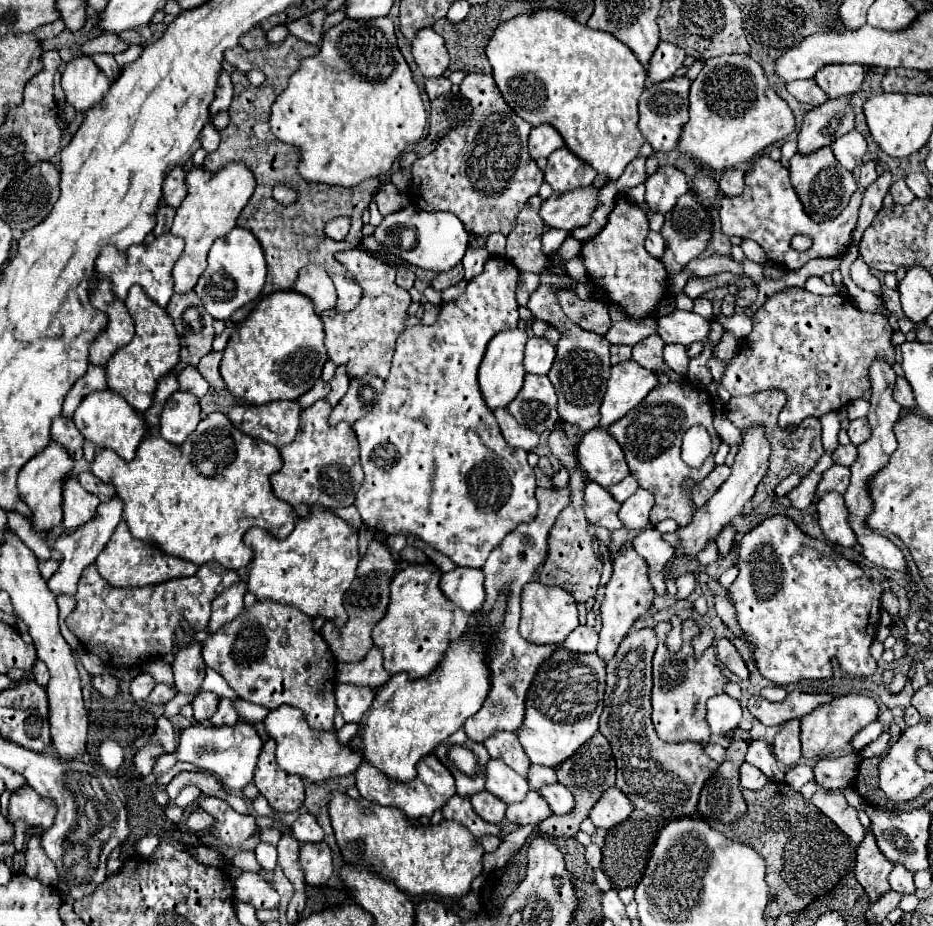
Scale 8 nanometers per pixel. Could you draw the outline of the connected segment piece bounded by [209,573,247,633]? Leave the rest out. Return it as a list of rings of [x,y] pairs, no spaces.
[[[241,573],[241,579],[225,589],[213,603],[213,613],[211,613],[211,623],[209,623],[209,633],[217,631],[231,619],[235,619],[243,611],[243,595],[247,591],[247,573]]]

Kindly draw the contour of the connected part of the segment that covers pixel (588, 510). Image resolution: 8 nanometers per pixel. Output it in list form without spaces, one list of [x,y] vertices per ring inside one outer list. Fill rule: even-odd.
[[[593,481],[587,483],[585,497],[583,497],[583,511],[591,523],[599,523],[599,525],[607,527],[609,531],[621,529],[623,523],[617,517],[619,507],[621,507],[621,503],[617,503],[607,489],[599,487]]]

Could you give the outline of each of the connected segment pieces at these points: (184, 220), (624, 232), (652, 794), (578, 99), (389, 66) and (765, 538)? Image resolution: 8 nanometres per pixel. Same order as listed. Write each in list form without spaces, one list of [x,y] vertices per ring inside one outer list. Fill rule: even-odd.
[[[231,161],[215,173],[203,169],[203,165],[193,165],[187,173],[187,187],[189,187],[189,193],[183,199],[181,207],[177,209],[177,215],[171,227],[173,235],[179,235],[185,239],[185,249],[173,267],[175,293],[191,291],[195,287],[199,275],[205,271],[207,253],[213,241],[219,235],[227,235],[227,231],[231,231],[237,225],[237,217],[241,209],[247,205],[249,197],[255,191],[255,175],[241,161]]]
[[[619,197],[613,211],[609,213],[607,225],[597,237],[583,243],[581,249],[585,269],[589,271],[589,281],[603,287],[607,291],[607,299],[625,307],[629,317],[635,321],[643,321],[645,317],[655,315],[655,307],[665,299],[669,291],[669,279],[663,263],[653,259],[643,247],[647,233],[649,223],[645,213],[625,197]]]
[[[653,629],[633,631],[619,643],[617,653],[607,663],[605,709],[599,731],[611,743],[617,761],[617,787],[631,795],[635,809],[663,819],[677,819],[677,815],[693,815],[697,811],[699,791],[717,763],[695,741],[667,743],[657,737],[651,721],[651,659],[655,647]]]
[[[541,9],[537,13],[525,13],[525,15],[519,15],[503,25],[497,27],[497,31],[493,33],[489,45],[487,45],[487,59],[491,61],[491,67],[493,67],[493,77],[495,77],[495,83],[503,95],[503,99],[507,101],[507,105],[519,115],[523,117],[527,123],[531,125],[551,125],[555,127],[561,137],[565,139],[565,145],[579,157],[583,159],[585,163],[589,163],[597,173],[603,173],[607,175],[609,179],[619,179],[625,171],[625,167],[639,155],[639,149],[643,145],[643,135],[639,135],[639,127],[637,127],[637,101],[639,101],[639,95],[643,93],[645,89],[645,79],[647,79],[647,73],[643,69],[643,65],[639,63],[639,59],[633,55],[631,49],[627,49],[625,43],[621,43],[615,35],[611,33],[605,33],[605,31],[597,31],[597,29],[591,29],[587,25],[581,25],[577,23],[573,17],[557,11],[557,9]]]
[[[389,17],[349,19],[325,31],[317,57],[303,59],[299,71],[291,75],[287,89],[277,97],[271,111],[271,131],[283,143],[301,149],[299,173],[305,181],[353,187],[369,177],[391,171],[393,161],[425,135],[427,111],[413,73],[397,47],[395,25]]]
[[[773,515],[769,519],[765,519],[763,523],[759,523],[757,527],[753,527],[737,545],[737,563],[735,567],[739,569],[739,575],[735,579],[735,583],[729,587],[729,601],[733,603],[735,607],[735,619],[737,619],[737,625],[739,629],[743,631],[747,643],[753,647],[753,657],[755,657],[755,663],[757,663],[757,669],[759,673],[769,679],[771,683],[775,685],[789,685],[789,683],[797,683],[801,679],[829,679],[833,675],[833,665],[831,665],[831,659],[837,659],[841,669],[855,675],[855,677],[869,677],[875,673],[877,669],[877,663],[875,659],[869,655],[869,645],[871,641],[875,639],[875,633],[879,629],[879,605],[881,605],[881,587],[879,583],[875,583],[857,563],[841,557],[841,555],[831,555],[829,549],[825,549],[825,545],[821,545],[819,541],[811,539],[809,535],[805,535],[797,525],[795,521],[791,521],[789,517],[785,515]]]

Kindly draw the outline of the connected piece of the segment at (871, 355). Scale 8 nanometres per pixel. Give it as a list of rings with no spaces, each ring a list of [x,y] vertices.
[[[789,287],[789,289],[783,289],[783,291],[775,293],[773,297],[769,297],[767,303],[763,303],[763,305],[757,309],[757,313],[755,313],[755,317],[753,317],[753,331],[741,341],[741,345],[739,345],[739,355],[735,355],[735,357],[729,361],[729,367],[727,367],[725,377],[723,377],[723,387],[725,387],[733,397],[737,397],[737,395],[751,395],[751,393],[759,393],[759,391],[767,391],[767,389],[779,389],[779,391],[787,393],[787,403],[785,403],[785,407],[783,407],[781,413],[779,413],[779,427],[781,427],[781,429],[787,429],[787,425],[791,425],[791,423],[799,425],[805,417],[821,417],[821,415],[825,415],[825,413],[829,413],[829,411],[837,411],[837,409],[845,407],[845,405],[847,405],[849,401],[853,401],[853,399],[859,399],[859,397],[871,387],[869,377],[867,377],[869,365],[871,365],[877,357],[885,357],[889,363],[895,361],[895,347],[891,345],[891,333],[893,333],[893,329],[891,329],[887,317],[859,311],[847,295],[831,295],[831,297],[829,297],[829,295],[813,295],[813,293],[805,291],[805,289]]]

